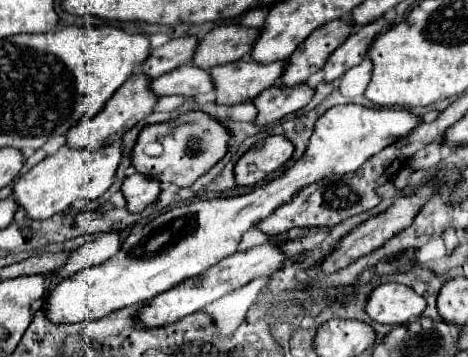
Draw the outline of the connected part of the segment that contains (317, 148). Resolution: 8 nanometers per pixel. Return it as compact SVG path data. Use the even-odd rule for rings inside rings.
M359 104L333 106L317 120L305 154L279 178L245 196L201 200L173 208L147 222L143 228L133 230L115 256L69 276L43 298L47 320L55 324L75 324L105 318L127 306L147 304L157 294L179 286L183 280L193 278L235 254L241 236L269 216L271 210L289 202L297 190L327 176L355 172L365 160L411 134L421 122L421 116L405 108L365 108Z

